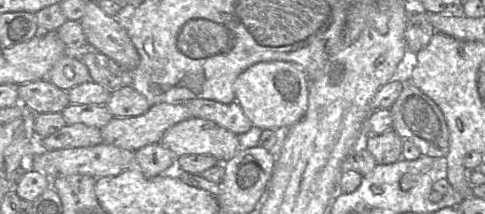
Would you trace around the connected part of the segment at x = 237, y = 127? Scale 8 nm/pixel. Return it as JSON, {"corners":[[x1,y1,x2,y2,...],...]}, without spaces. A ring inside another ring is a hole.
{"corners":[[191,99,185,105,192,117,212,121,236,135,249,131,253,126,236,100,224,104,209,99]]}

